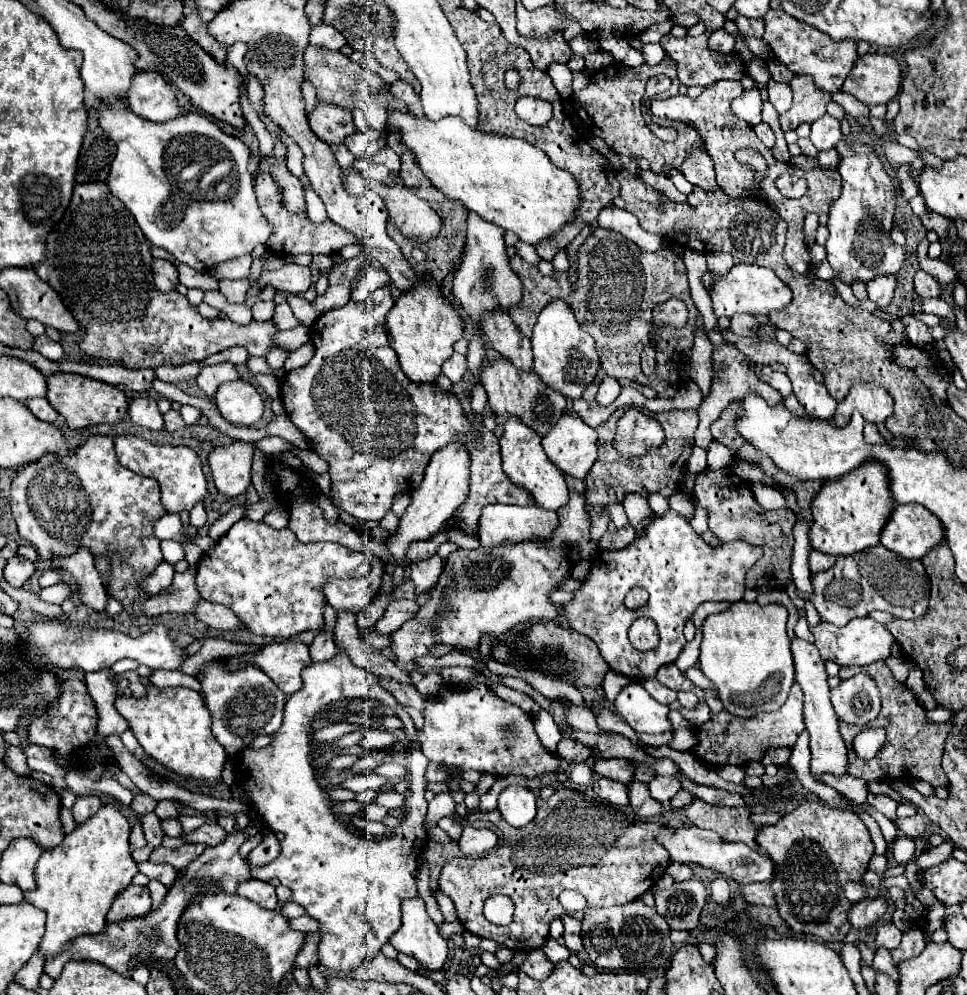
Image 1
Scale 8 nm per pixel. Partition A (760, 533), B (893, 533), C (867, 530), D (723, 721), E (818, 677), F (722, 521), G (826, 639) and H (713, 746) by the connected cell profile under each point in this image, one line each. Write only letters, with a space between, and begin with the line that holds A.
A F
B
C
D H
E
G

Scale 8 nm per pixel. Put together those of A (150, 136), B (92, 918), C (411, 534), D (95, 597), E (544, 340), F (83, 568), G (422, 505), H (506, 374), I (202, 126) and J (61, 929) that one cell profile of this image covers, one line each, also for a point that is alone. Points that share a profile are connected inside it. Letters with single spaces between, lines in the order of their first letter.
A I
B J
C G
D F
E
H

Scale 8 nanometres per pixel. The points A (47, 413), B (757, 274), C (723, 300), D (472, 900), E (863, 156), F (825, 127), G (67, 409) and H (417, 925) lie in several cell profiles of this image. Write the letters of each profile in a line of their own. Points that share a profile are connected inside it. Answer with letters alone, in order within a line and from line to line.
A
B C
D
E
F
G
H

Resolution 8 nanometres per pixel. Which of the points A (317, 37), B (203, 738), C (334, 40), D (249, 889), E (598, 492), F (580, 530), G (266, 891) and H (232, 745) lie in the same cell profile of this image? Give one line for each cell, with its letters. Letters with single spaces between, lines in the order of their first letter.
A C
B
D G
E
F
H

